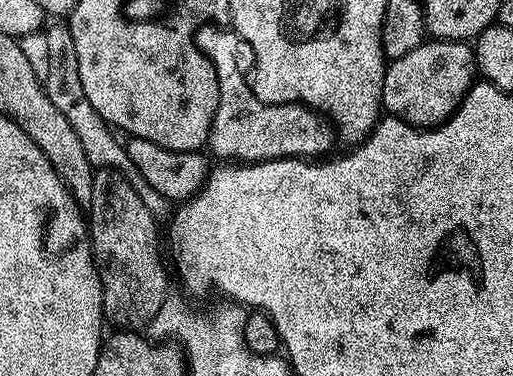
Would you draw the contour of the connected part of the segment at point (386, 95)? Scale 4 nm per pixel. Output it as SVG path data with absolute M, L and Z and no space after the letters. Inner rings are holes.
M425 40L414 52L406 56L391 59L385 65L382 80L382 106L391 117L401 118L417 128L435 128L441 126L460 106L462 99L477 77L476 56L468 42L446 42L443 40Z

